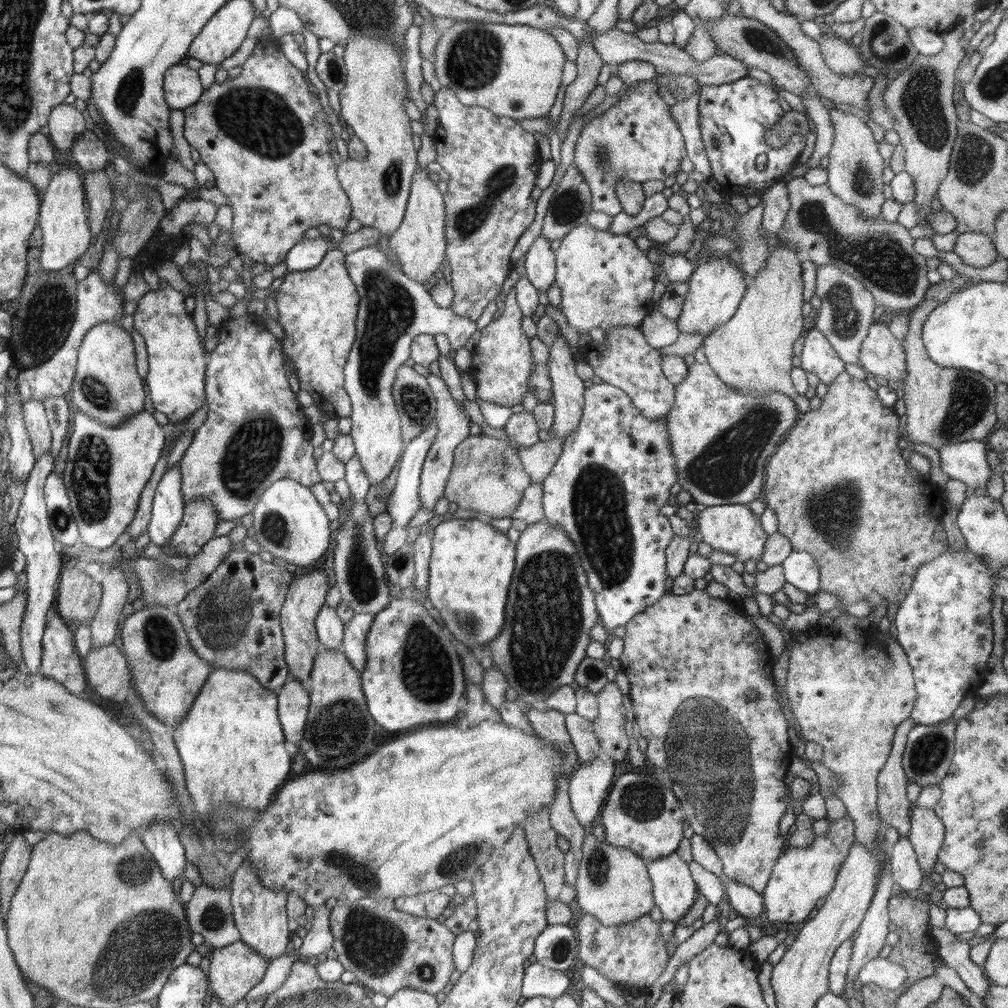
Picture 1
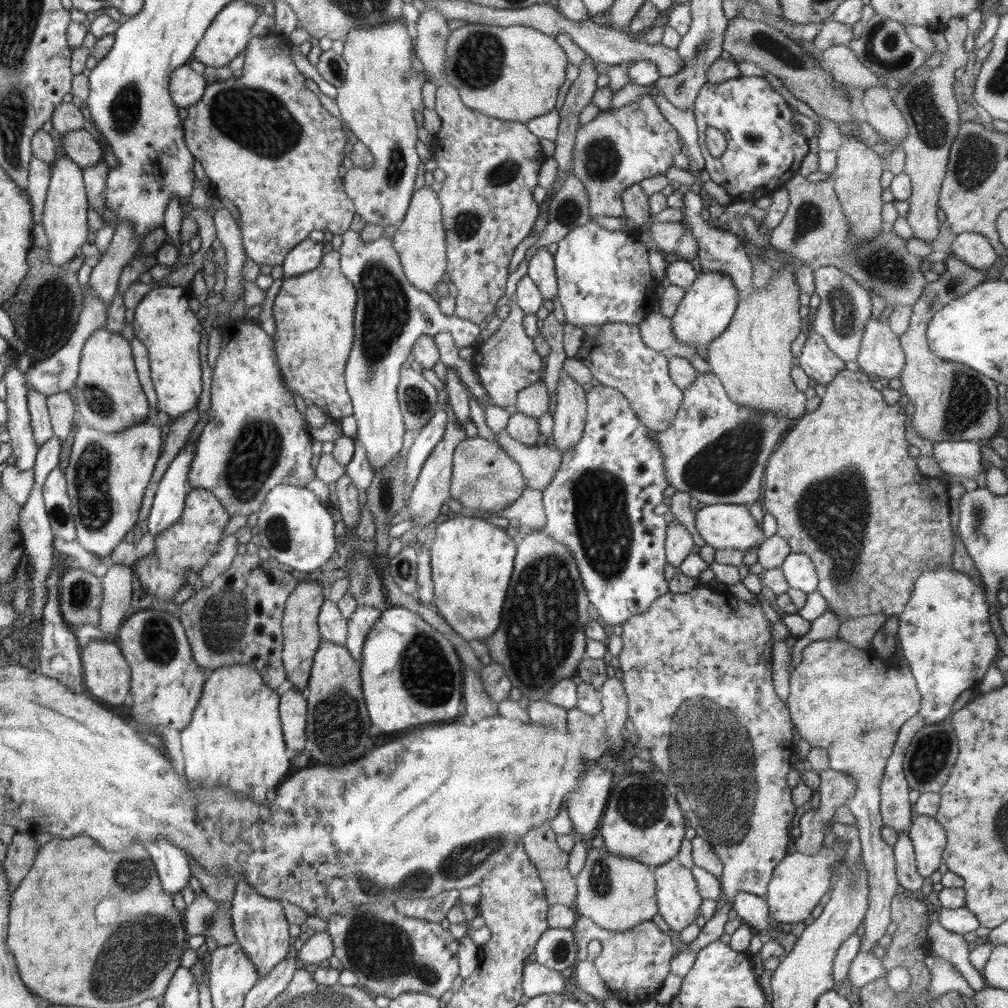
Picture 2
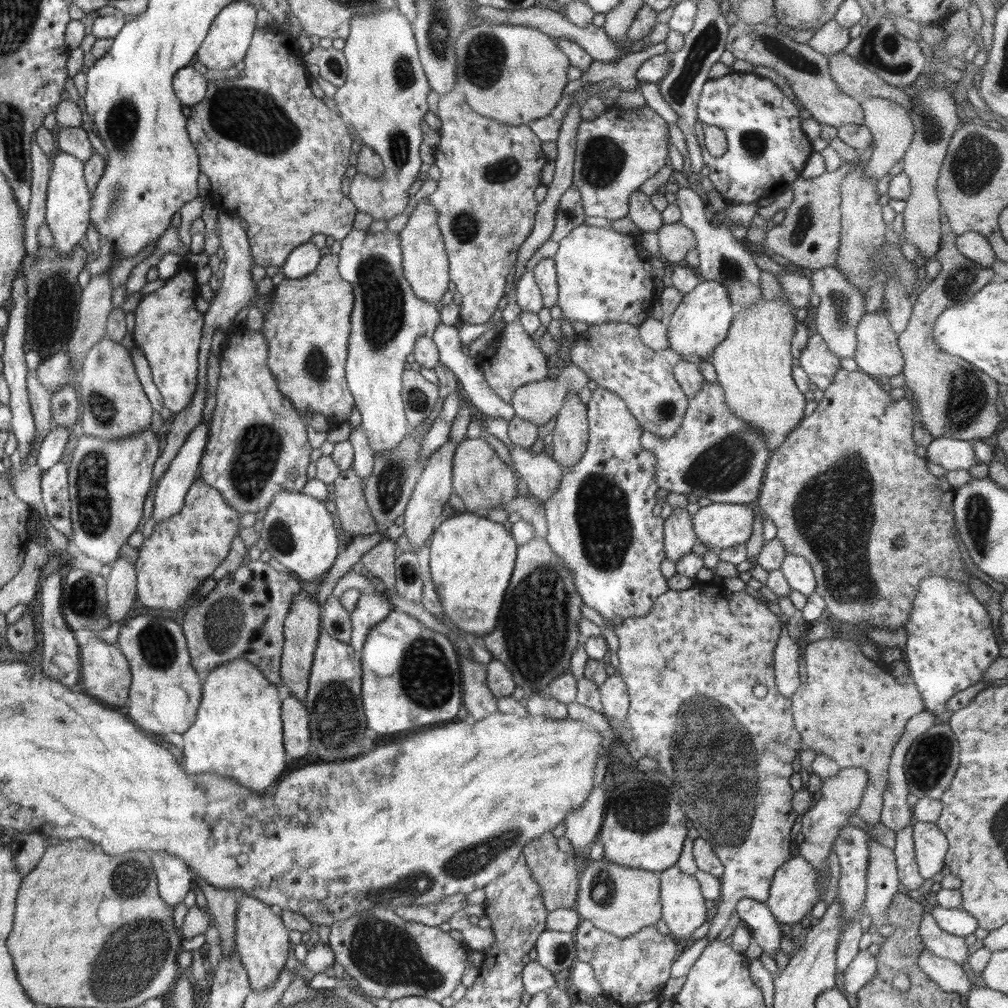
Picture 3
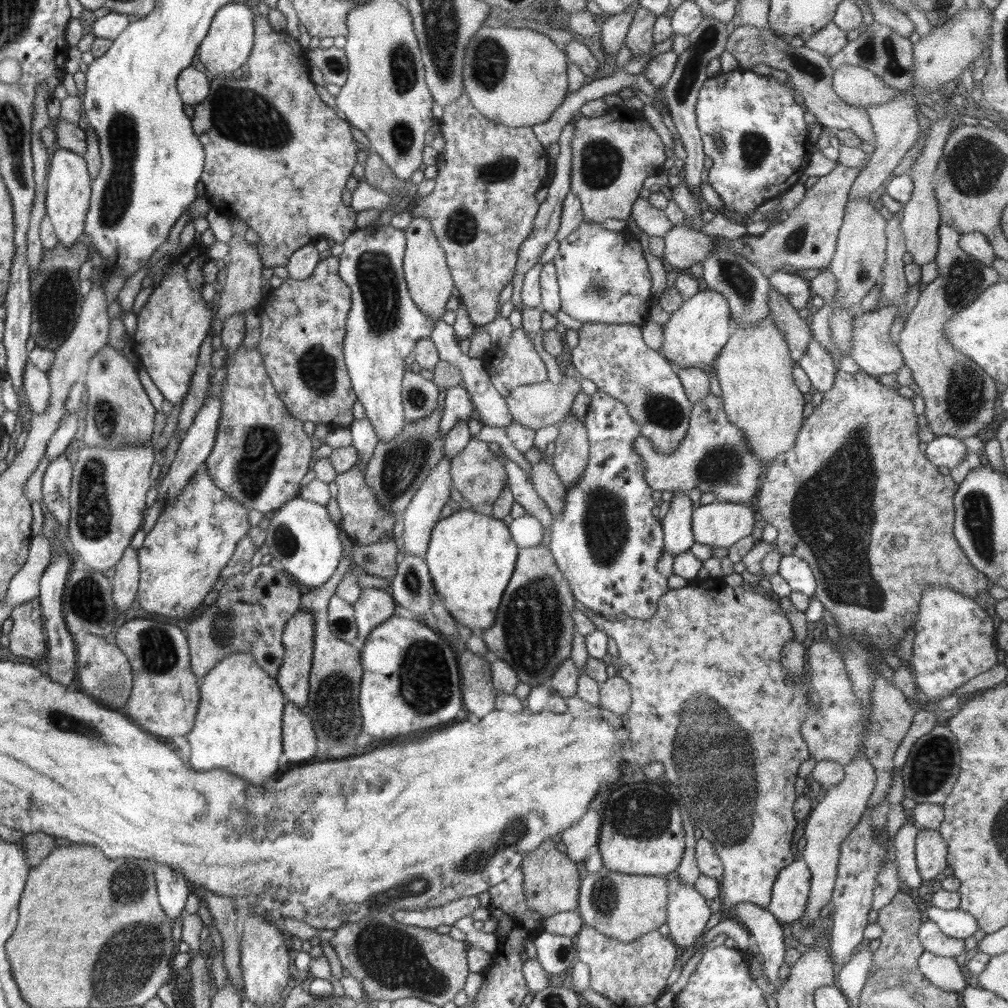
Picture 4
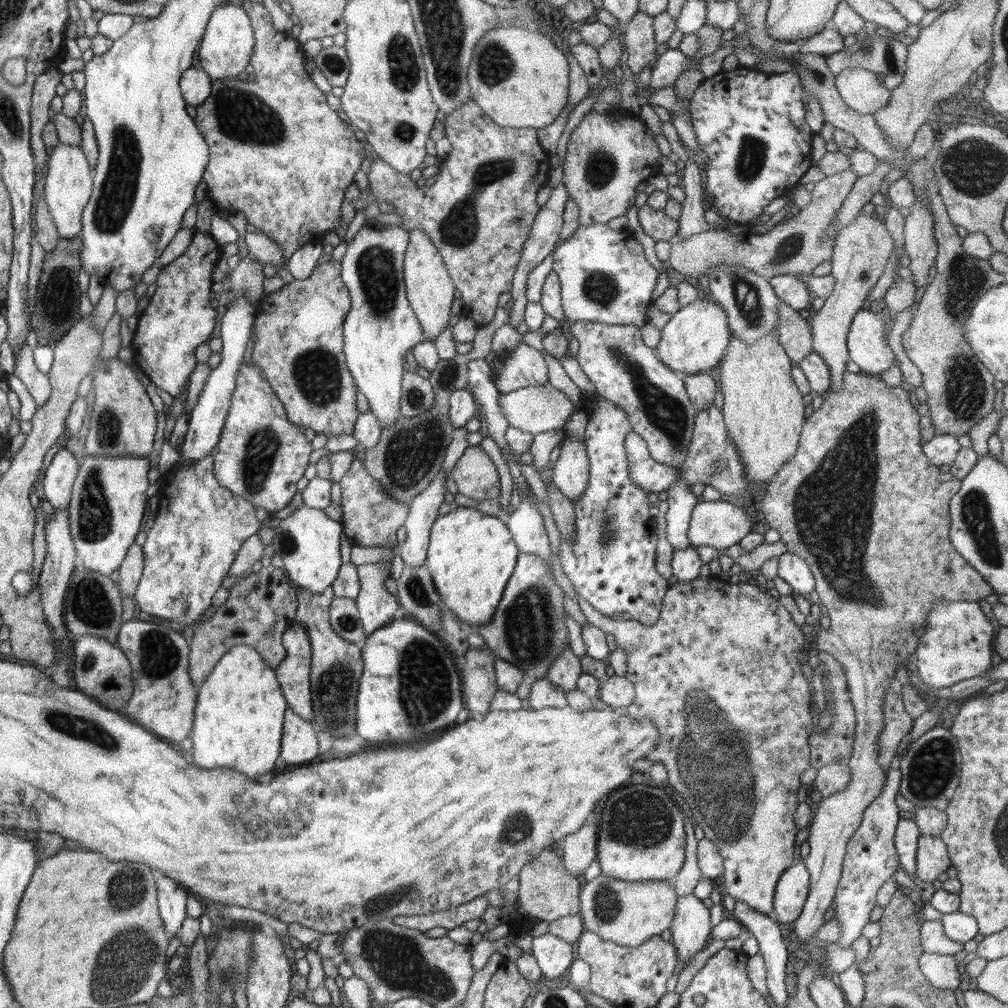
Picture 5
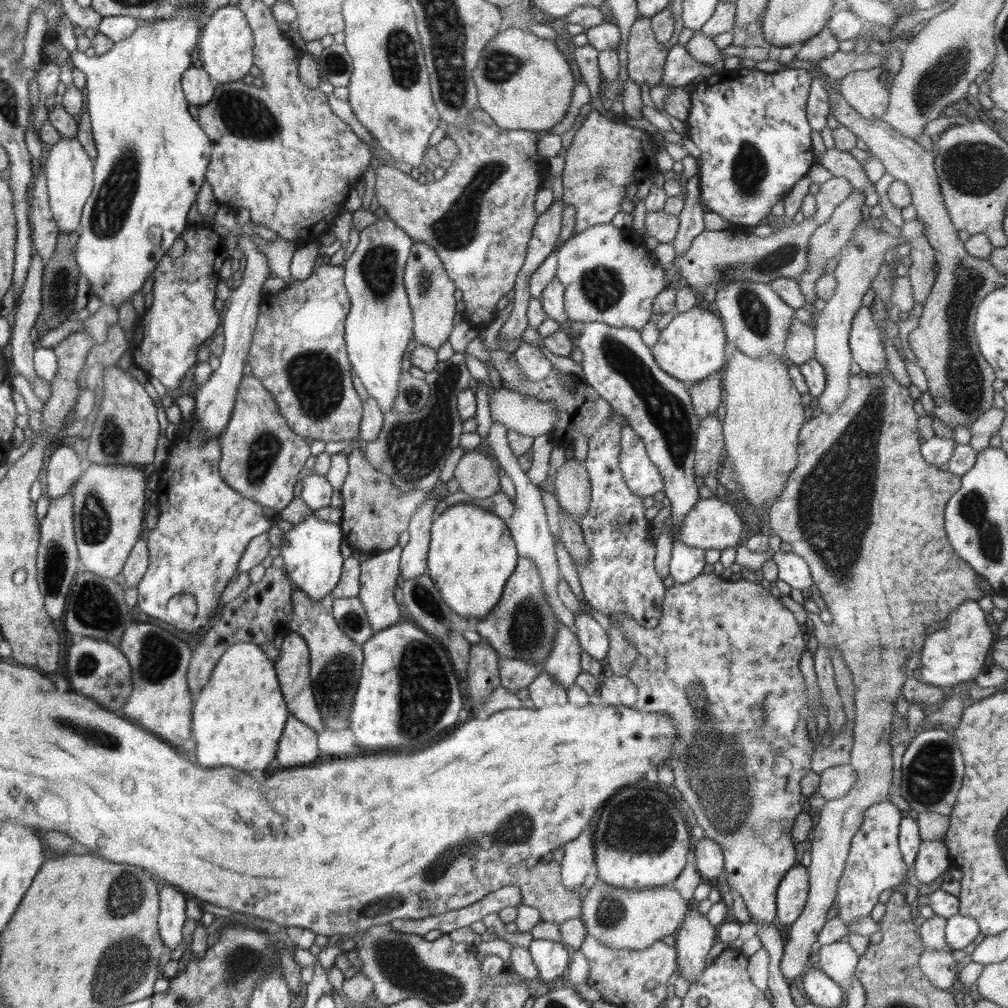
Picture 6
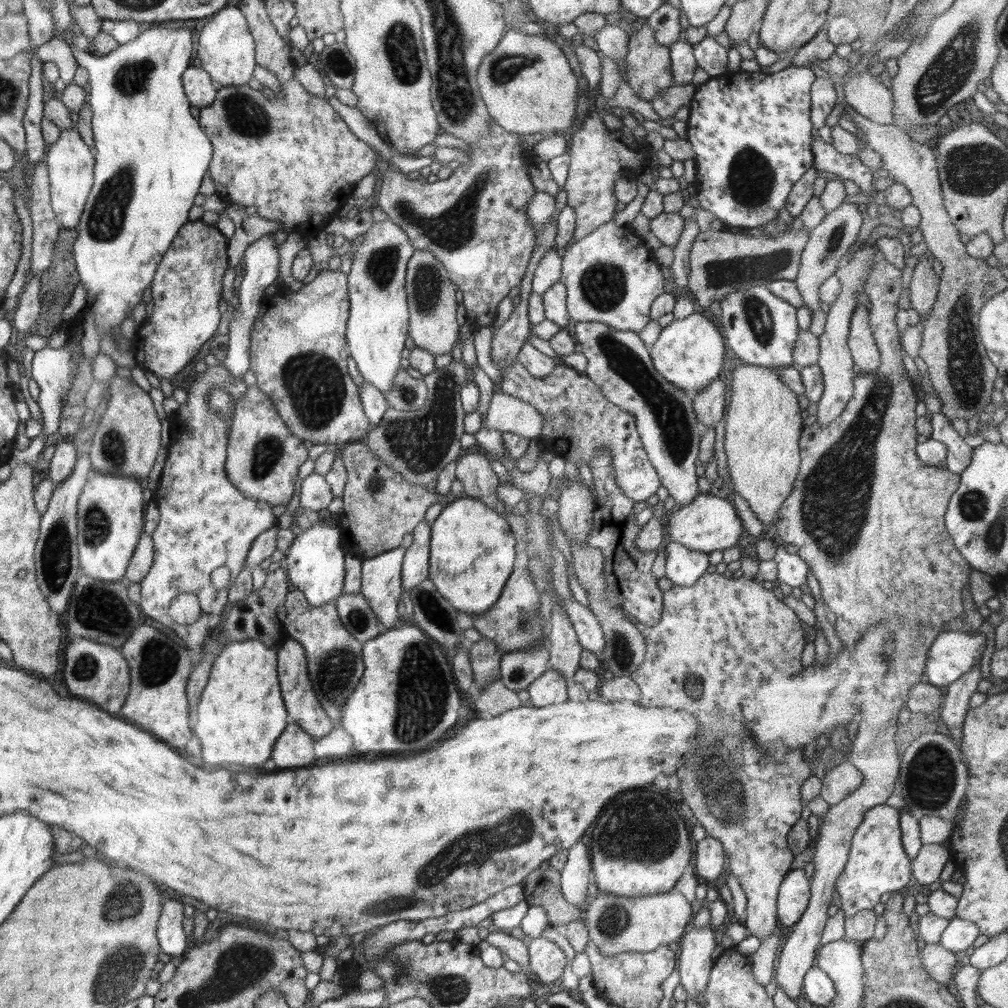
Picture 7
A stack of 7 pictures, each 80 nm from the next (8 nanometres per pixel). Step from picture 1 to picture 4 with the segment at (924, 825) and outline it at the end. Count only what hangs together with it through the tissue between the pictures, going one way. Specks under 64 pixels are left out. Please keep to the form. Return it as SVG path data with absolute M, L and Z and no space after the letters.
M919 828L915 840L915 857L923 880L935 879L948 868L947 846L941 834L931 828Z

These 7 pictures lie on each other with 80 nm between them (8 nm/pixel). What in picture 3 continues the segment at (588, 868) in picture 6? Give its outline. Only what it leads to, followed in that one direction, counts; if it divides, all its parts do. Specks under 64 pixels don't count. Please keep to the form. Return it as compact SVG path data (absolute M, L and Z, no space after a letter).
M596 784L584 806L575 808L565 818L564 836L572 843L573 854L587 852L598 839L604 816L604 802L606 794L602 790L602 784Z

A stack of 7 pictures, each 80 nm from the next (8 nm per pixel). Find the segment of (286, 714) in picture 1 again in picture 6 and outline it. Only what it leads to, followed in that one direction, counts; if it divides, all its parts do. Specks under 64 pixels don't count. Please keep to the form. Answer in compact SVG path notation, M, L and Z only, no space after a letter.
M289 714L279 738L275 766L296 766L310 764L319 758L320 749L317 745L317 732L300 719Z

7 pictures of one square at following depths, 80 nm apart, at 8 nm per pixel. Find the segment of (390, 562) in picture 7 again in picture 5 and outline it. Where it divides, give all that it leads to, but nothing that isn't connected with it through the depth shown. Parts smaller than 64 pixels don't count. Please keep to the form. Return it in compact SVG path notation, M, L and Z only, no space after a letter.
M364 563L357 566L361 584L356 604L361 626L366 636L394 620L399 608L396 596L386 589L384 581L391 577L390 569L384 563Z

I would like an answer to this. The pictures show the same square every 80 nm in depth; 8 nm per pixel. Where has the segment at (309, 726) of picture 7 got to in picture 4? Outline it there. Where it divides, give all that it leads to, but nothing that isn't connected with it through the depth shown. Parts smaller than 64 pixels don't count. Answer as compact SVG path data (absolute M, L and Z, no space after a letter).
M299 608L297 613L288 619L286 629L282 636L284 646L284 657L280 666L277 680L283 696L290 703L294 703L300 710L304 710L307 706L309 696L309 675L313 662L314 650L314 615L311 610Z

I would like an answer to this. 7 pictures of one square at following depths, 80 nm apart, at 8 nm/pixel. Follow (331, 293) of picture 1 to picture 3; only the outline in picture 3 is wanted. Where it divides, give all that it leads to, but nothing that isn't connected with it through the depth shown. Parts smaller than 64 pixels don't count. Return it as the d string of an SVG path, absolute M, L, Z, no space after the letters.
M324 255L318 266L300 279L288 279L275 286L272 292L273 305L269 313L264 315L263 328L268 345L267 365L276 379L279 391L299 410L303 416L320 412L326 416L331 425L346 423L355 407L351 390L347 385L345 364L350 338L350 315L353 309L354 292L352 285L344 281L339 275L339 255Z

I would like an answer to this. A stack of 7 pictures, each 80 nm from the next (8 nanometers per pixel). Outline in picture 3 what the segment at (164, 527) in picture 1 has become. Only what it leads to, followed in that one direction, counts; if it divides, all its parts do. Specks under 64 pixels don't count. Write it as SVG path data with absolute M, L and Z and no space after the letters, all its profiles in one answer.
M202 421L188 434L162 475L154 497L156 523L178 514L184 506L186 493L198 478L200 459L208 442L208 426Z

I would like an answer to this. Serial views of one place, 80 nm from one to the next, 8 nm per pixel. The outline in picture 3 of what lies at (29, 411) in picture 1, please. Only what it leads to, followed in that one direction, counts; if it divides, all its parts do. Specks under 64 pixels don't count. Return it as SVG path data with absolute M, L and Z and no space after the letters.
M36 369L28 371L27 391L29 392L29 403L35 420L36 432L40 436L46 437L54 428L51 418L51 398L53 393L44 388Z

